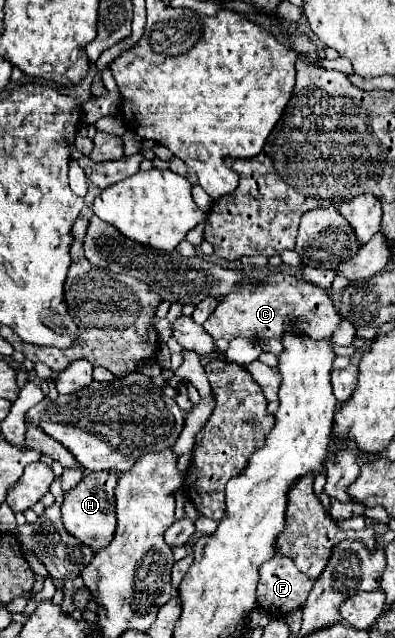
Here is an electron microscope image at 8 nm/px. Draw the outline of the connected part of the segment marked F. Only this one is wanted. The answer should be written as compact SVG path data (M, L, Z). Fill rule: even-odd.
M275 556L259 570L257 604L275 618L287 616L287 612L305 606L305 598L313 588L313 580L289 560L291 558Z

